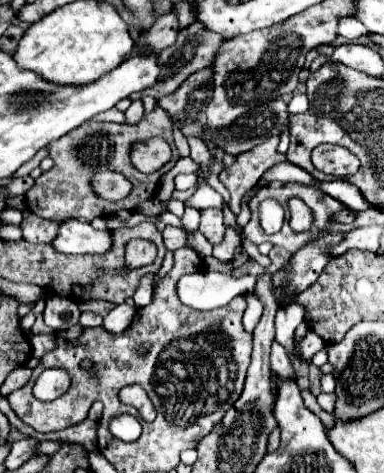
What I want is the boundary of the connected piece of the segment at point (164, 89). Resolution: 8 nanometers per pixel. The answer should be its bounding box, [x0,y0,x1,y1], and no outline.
[148,22,224,100]

